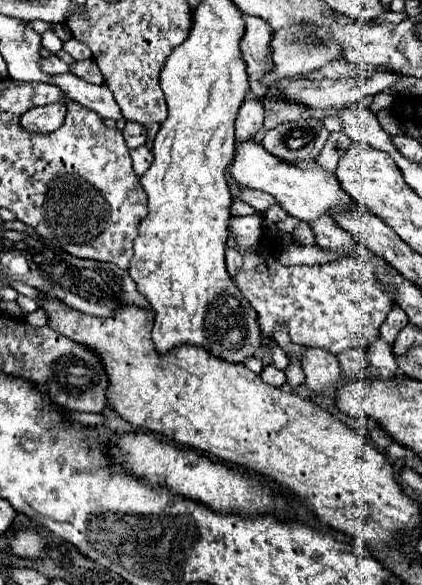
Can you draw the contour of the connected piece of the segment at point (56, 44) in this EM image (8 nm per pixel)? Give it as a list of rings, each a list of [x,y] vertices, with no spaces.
[[[48,31],[48,33],[44,33],[44,35],[42,35],[42,47],[56,55],[56,53],[62,49],[62,41],[56,37],[56,33],[54,33],[54,31]]]

